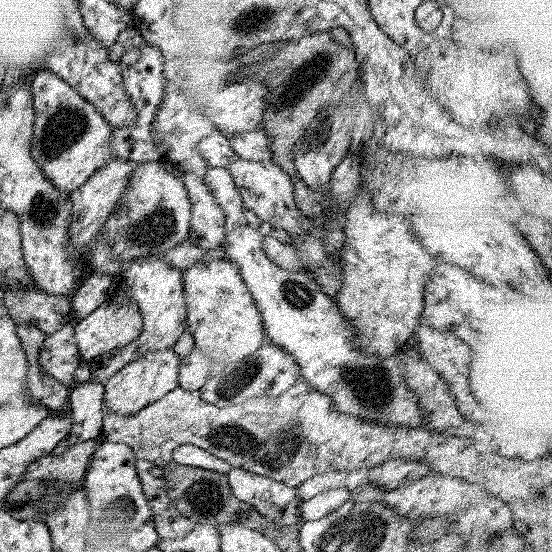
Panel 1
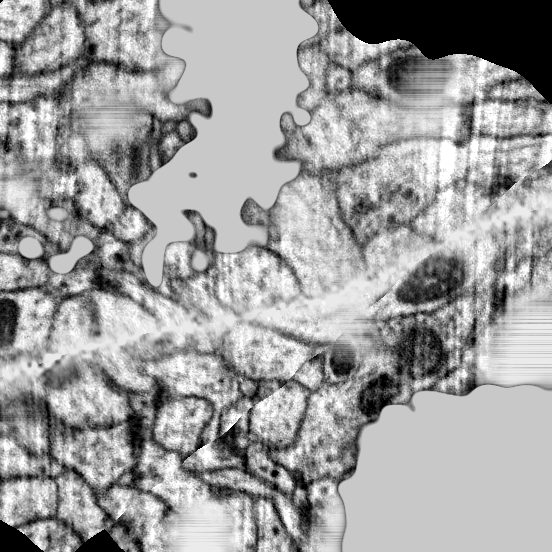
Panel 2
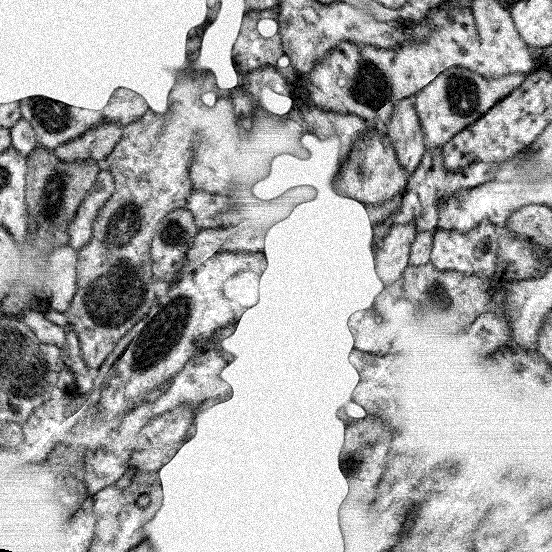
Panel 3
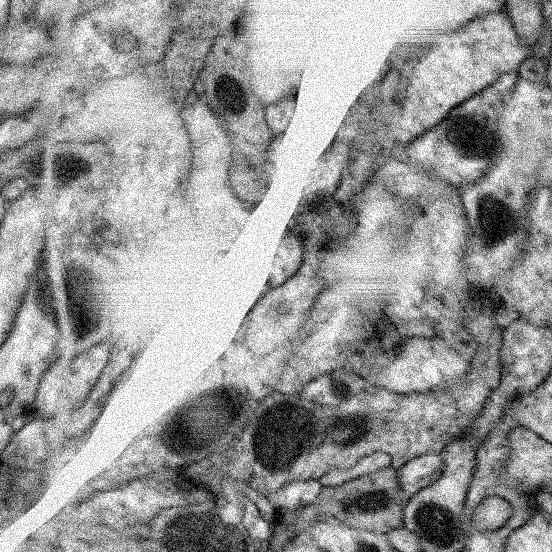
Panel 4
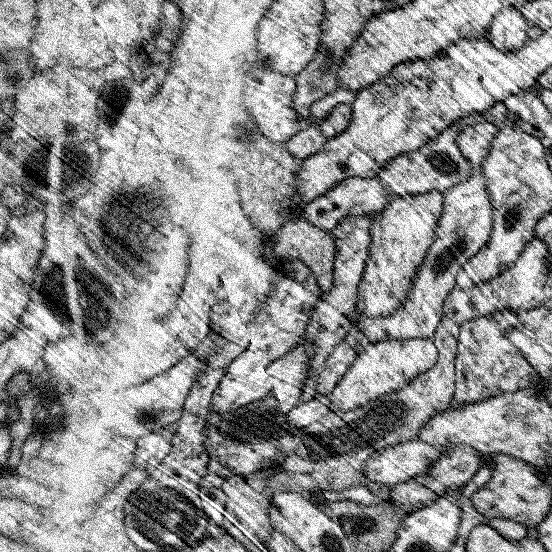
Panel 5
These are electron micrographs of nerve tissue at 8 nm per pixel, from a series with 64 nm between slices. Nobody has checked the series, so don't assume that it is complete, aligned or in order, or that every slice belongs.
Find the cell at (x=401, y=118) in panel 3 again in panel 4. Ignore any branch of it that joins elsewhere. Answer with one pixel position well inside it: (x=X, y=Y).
(x=400, y=178)

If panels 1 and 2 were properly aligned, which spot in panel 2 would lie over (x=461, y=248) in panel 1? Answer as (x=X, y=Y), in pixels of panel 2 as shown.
(x=332, y=154)

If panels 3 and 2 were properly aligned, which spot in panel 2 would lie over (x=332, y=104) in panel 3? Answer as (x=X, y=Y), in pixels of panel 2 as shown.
(x=117, y=384)

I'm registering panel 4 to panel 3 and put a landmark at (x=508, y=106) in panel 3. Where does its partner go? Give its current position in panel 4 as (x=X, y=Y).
(x=477, y=80)

